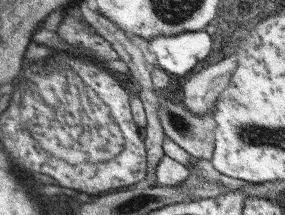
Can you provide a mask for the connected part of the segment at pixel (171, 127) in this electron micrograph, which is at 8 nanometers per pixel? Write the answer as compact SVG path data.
M160 97L156 115L164 136L195 159L210 159L216 121L208 114L194 116L188 108Z

